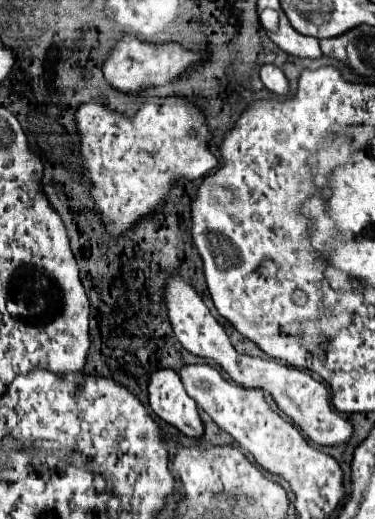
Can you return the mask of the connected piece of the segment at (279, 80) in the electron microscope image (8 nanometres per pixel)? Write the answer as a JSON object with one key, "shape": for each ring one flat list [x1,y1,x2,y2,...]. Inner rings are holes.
{"shape":[[265,63,265,65,261,67,261,73,259,73,259,75,261,75,263,85,265,85,269,91,273,91,273,93,277,93,277,95,287,95,287,91,289,91,287,79,285,79,283,71,281,71,277,65]]}

